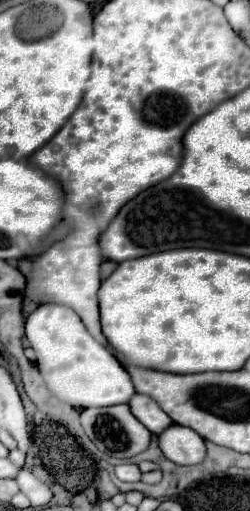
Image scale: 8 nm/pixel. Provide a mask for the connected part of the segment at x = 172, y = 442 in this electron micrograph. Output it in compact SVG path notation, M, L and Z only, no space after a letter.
M172 424L158 440L164 456L174 464L200 464L206 458L206 444L192 428Z

